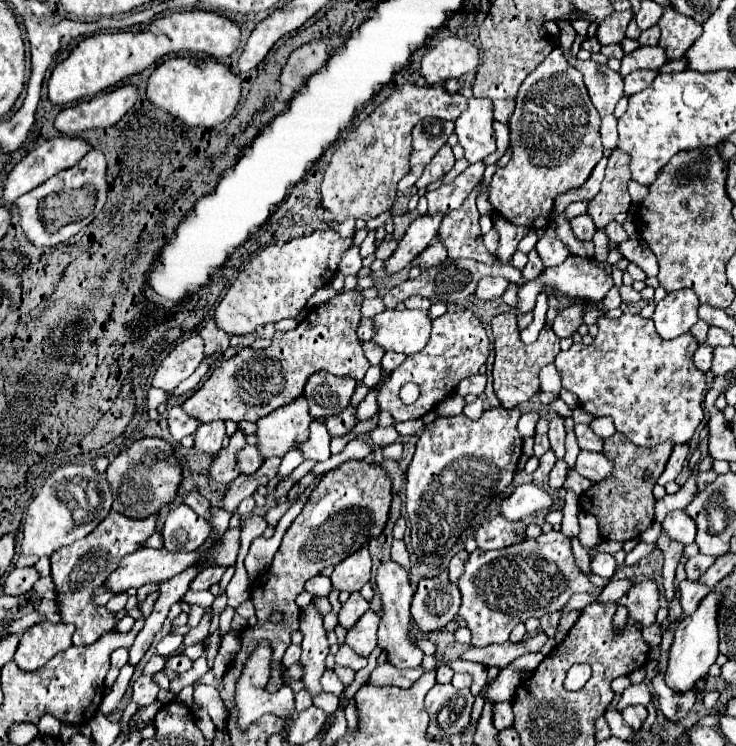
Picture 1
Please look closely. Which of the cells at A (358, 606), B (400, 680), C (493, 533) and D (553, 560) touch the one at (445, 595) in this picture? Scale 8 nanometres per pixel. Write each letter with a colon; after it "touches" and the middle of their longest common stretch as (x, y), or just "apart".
A: apart
B: apart
C: apart
D: touches (460, 597)

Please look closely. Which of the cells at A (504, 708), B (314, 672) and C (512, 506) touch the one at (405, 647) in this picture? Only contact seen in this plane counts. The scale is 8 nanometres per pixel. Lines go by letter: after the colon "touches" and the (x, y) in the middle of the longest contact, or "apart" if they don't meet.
A: apart
B: apart
C: apart

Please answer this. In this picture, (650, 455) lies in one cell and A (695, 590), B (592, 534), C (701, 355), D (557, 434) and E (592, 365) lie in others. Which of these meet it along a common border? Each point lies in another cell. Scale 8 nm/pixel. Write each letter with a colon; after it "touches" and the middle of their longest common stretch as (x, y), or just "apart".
A: apart
B: touches (596, 520)
C: apart
D: apart
E: touches (642, 445)

